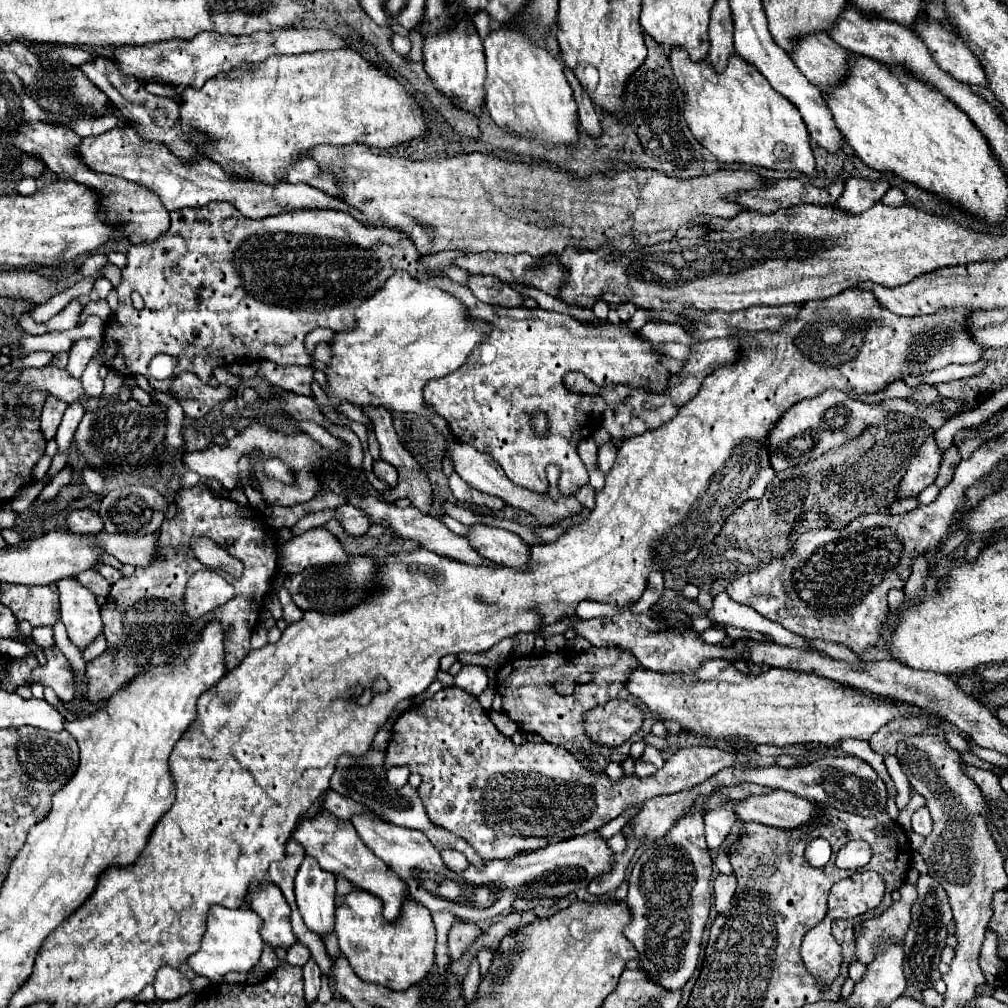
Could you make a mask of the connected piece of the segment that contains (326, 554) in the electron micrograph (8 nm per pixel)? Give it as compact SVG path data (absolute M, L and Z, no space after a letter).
M314 527L302 535L294 535L278 547L278 567L282 573L300 573L304 567L346 561L348 555L344 547L324 527Z

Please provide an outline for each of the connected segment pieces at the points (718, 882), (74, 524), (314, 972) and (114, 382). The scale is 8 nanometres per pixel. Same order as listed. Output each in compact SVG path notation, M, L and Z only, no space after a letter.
M718 875L714 879L714 907L716 907L718 915L722 915L730 909L734 891L736 891L736 877L734 875Z
M92 507L72 511L66 517L66 525L72 533L100 533L102 531L102 519Z
M310 959L310 963L304 965L304 995L306 995L306 1001L312 1003L316 1001L318 997L318 991L320 991L320 969L316 967L316 961Z
M110 371L108 377L104 379L104 397L116 395L116 391L120 389L120 383L122 383L122 377L116 375L116 371Z

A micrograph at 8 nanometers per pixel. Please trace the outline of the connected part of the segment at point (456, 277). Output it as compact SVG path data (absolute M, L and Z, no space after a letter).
M449 266L443 268L443 273L445 276L449 277L453 281L460 283L461 285L466 285L470 273L464 269L460 269L457 266Z

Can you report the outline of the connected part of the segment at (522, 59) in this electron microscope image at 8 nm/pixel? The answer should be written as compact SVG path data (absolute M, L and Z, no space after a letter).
M508 29L492 31L484 39L484 51L488 63L486 109L494 123L510 135L534 139L544 145L576 145L578 109L560 61L544 47L532 45Z

